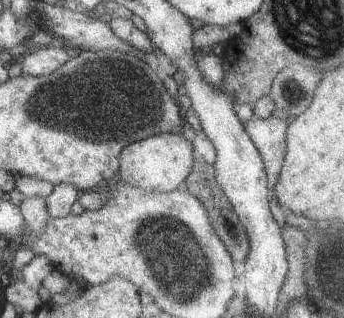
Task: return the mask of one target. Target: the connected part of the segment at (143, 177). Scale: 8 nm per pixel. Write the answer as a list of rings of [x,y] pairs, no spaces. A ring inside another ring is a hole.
[[[160,133],[145,140],[130,143],[122,149],[119,156],[119,172],[112,182],[118,182],[121,179],[134,188],[169,193],[176,191],[186,180],[193,169],[194,162],[192,143],[182,134]]]

